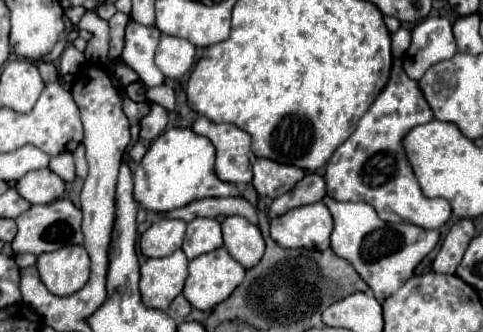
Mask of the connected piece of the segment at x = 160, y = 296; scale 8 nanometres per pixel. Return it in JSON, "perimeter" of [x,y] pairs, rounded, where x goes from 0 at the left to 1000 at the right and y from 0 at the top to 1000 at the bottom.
{"perimeter":[[[366,753],[342,777],[308,777],[292,801],[292,898],[304,928],[346,934],[366,886],[379,880],[387,837],[387,771]]]}

